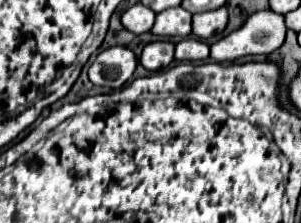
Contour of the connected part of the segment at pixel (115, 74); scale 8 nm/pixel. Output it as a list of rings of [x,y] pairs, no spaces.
[[[109,47],[101,51],[89,67],[89,79],[93,85],[121,89],[133,75],[137,57],[129,47]]]

